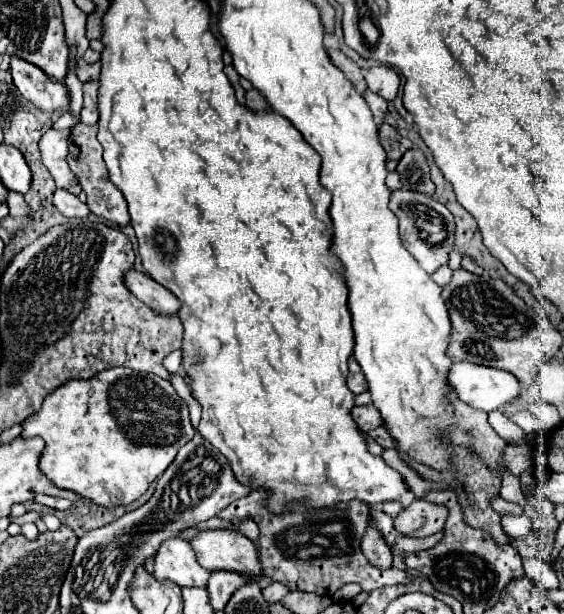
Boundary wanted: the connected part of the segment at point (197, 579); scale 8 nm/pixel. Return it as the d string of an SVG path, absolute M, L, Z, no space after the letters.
M175 535L159 545L155 555L155 577L159 581L171 579L179 587L205 587L209 573L197 563L191 545Z

